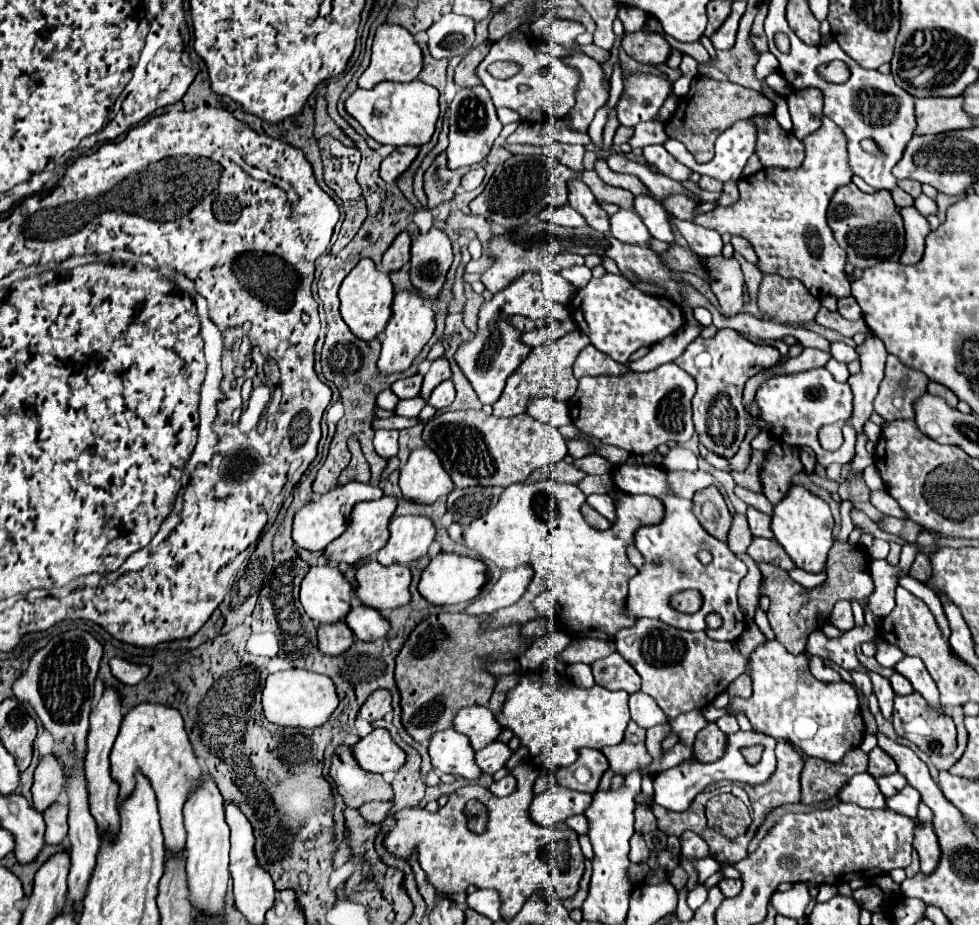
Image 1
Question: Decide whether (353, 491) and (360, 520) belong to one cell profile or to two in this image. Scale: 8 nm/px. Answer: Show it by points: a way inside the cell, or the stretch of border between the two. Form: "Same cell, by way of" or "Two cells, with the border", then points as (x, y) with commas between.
Two cells, with the border (323, 551), (330, 542), (333, 542), (344, 533), (344, 530), (347, 528), (348, 517), (352, 513), (354, 506), (362, 502)

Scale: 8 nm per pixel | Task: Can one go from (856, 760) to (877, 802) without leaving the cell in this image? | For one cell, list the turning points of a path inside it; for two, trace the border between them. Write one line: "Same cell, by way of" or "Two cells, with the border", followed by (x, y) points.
Two cells, with the border (837, 797), (842, 786), (847, 784), (854, 774), (867, 771)

